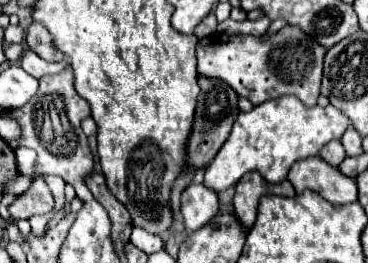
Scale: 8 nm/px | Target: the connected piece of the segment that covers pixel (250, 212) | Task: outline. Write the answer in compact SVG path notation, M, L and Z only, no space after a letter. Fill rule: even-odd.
M249 172L237 182L237 192L233 198L235 216L241 222L245 230L249 230L257 216L257 204L259 198L265 194L281 194L281 196L293 196L295 190L289 180L283 180L281 184L269 184L261 178L259 172Z

